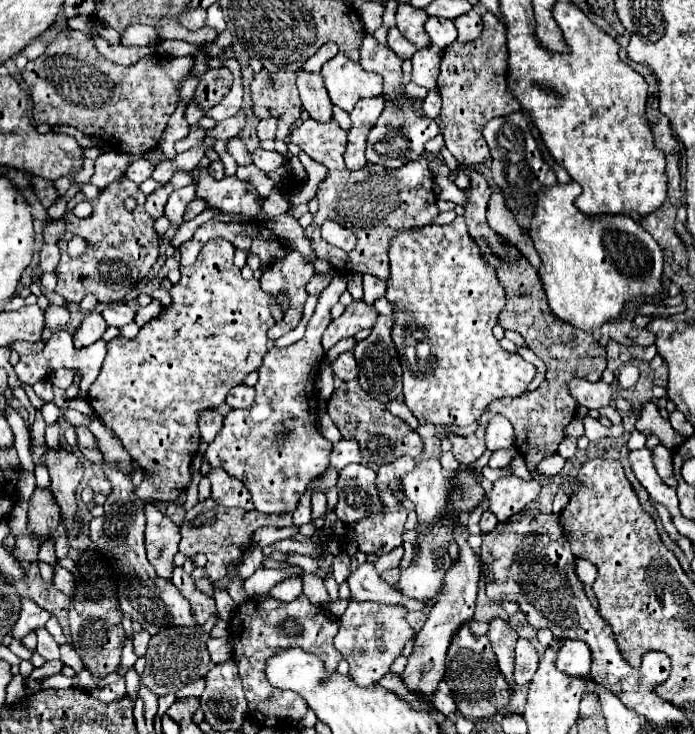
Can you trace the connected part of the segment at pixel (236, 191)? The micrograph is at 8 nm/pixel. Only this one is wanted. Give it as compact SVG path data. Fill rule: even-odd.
M200 168L200 180L196 186L196 198L202 198L208 208L218 208L226 214L258 214L256 190L250 182L238 180L236 176L214 180L206 168Z

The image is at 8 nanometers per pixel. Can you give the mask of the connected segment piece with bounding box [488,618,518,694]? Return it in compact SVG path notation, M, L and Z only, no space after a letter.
M496 618L490 622L488 638L490 638L492 650L498 660L498 668L502 672L502 676L506 678L506 682L510 684L510 694L514 694L514 686L516 686L516 682L514 682L514 646L516 646L518 634L510 628L508 622Z

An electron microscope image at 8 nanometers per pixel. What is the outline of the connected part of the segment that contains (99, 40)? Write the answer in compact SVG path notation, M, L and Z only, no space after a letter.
M98 34L92 36L92 42L94 42L96 50L98 50L104 58L108 58L108 60L112 60L112 62L116 62L116 64L122 64L122 66L130 66L132 62L140 60L140 56L146 56L146 54L150 52L150 48L140 48L140 46L108 44L108 42L106 42L102 36L98 36Z

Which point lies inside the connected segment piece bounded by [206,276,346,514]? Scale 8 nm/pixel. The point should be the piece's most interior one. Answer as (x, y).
(274, 447)

